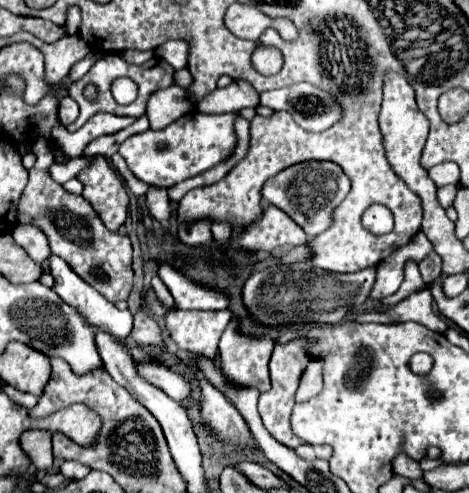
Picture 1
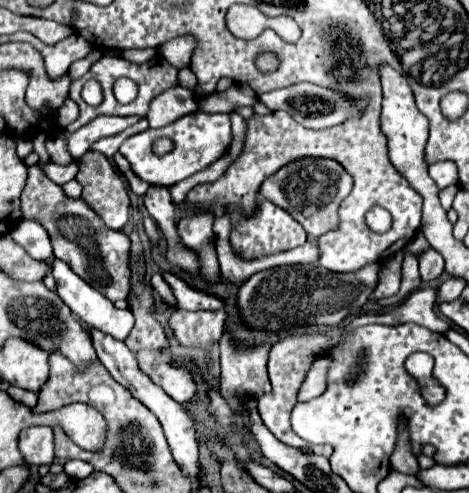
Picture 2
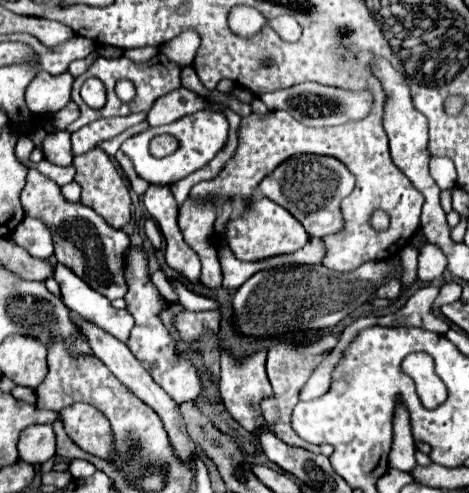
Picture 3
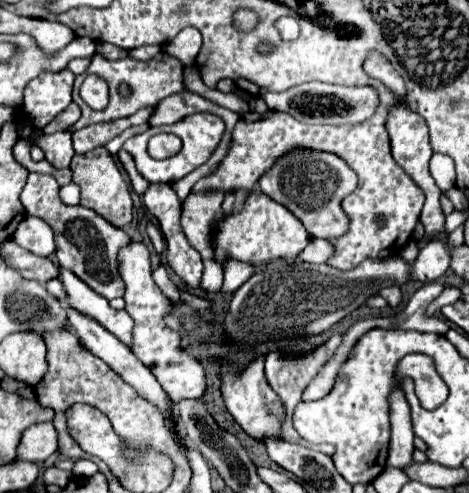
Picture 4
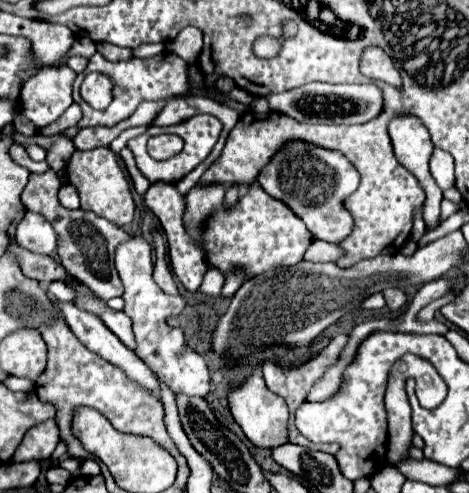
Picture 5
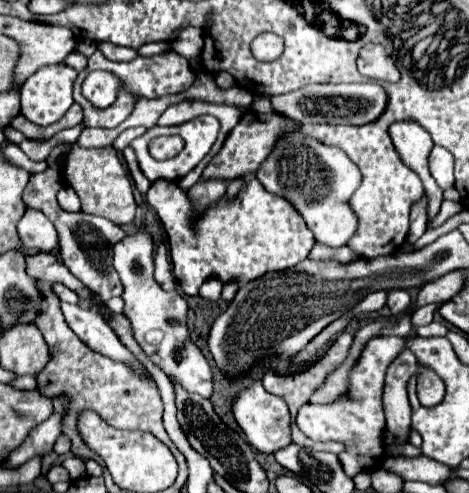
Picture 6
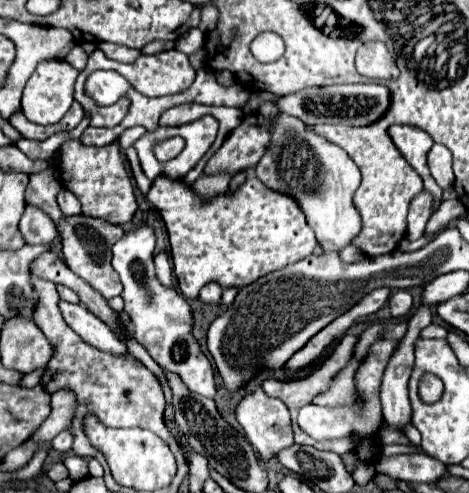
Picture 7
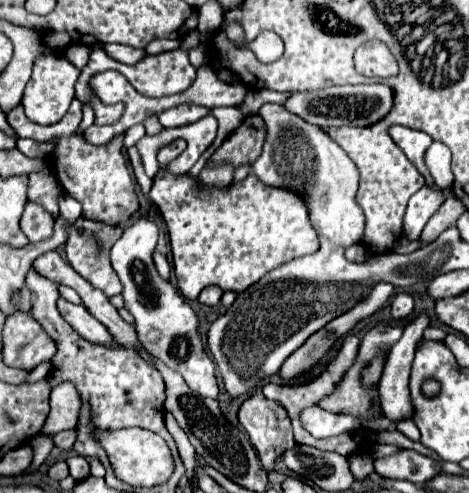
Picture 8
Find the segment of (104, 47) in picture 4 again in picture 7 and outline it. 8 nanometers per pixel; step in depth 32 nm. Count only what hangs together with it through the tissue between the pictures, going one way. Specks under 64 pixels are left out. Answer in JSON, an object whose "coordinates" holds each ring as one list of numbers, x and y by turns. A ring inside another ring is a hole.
{"coordinates":[[100,42,98,48,102,50,108,58,124,63,132,63,142,54,140,50,109,42]]}

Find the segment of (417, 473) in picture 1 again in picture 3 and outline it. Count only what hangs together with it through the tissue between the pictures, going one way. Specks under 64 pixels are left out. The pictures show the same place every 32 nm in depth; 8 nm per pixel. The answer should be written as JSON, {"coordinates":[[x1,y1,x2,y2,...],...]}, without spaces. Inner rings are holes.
{"coordinates":[[404,406,396,408,396,420,394,420,394,444,390,452,390,468,402,470,402,472,412,472,416,468,416,458,414,458,414,440,410,432,410,422,408,422,408,412]]}

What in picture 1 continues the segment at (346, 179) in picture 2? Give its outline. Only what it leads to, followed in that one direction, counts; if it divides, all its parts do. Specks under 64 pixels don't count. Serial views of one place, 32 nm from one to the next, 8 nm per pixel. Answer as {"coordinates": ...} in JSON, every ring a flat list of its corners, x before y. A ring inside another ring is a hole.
{"coordinates":[[332,162,296,164,276,174,262,188,262,196,276,196,278,208,282,212,288,212,288,216,294,218,294,222,316,222,314,230,328,228,334,206,338,206,346,198,348,192,350,192,348,176,342,172,338,164,332,164],[296,206,322,206,322,208,312,208,308,214,296,214]]}

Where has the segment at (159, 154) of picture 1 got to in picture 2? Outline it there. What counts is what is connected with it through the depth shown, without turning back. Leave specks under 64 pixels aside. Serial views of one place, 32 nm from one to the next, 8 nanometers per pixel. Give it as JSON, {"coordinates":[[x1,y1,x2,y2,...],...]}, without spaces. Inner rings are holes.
{"coordinates":[[192,112,188,116,182,116,180,120,172,122,170,126,164,128,148,128,140,134,134,134,130,138,126,138,120,146,120,154,130,162,132,172,142,178,144,182,152,184,152,186,174,186,176,182,208,168,210,164,214,164,218,158,222,158,228,148,232,144,232,124,230,124,230,114,206,114,206,112],[158,138,168,138,172,140,174,148,164,154,158,156,152,152,152,146]]}

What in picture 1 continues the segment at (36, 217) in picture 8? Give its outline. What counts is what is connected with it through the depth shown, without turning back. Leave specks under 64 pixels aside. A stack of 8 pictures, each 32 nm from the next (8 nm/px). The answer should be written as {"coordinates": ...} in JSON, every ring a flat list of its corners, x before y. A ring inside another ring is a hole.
{"coordinates":[[16,226,12,236,28,252,28,256,34,262,38,262,38,264,46,262,46,258,50,254,50,248,48,248,48,240,40,232,40,228,36,228,36,226]]}

